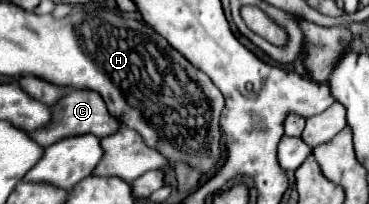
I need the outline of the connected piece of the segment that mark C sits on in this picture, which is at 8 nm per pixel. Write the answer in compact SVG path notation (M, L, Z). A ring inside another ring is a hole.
M74 89L68 95L64 95L64 99L60 99L60 103L54 105L52 109L52 121L42 127L40 131L30 133L42 147L48 147L64 137L72 137L72 135L80 135L80 133L92 133L100 139L116 133L120 129L120 119L110 115L110 111L106 109L106 103L102 101L102 97L96 91L90 89Z

